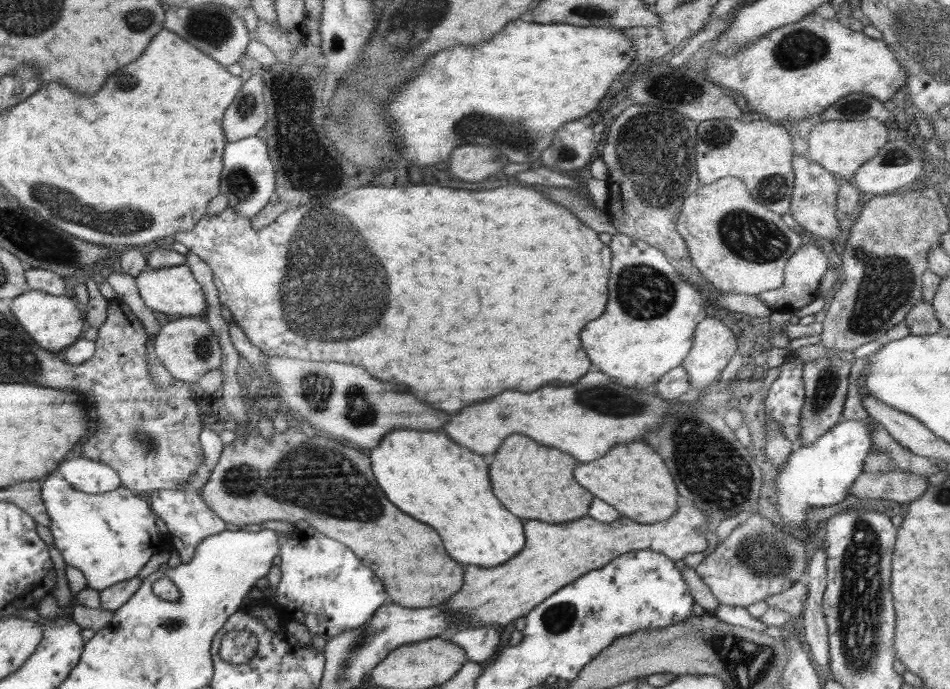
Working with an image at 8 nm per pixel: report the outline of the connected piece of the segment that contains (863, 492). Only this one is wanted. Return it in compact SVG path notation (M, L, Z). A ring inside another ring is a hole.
M900 469L890 472L862 472L849 494L858 498L894 500L904 504L920 498L928 488L928 476L906 473Z

